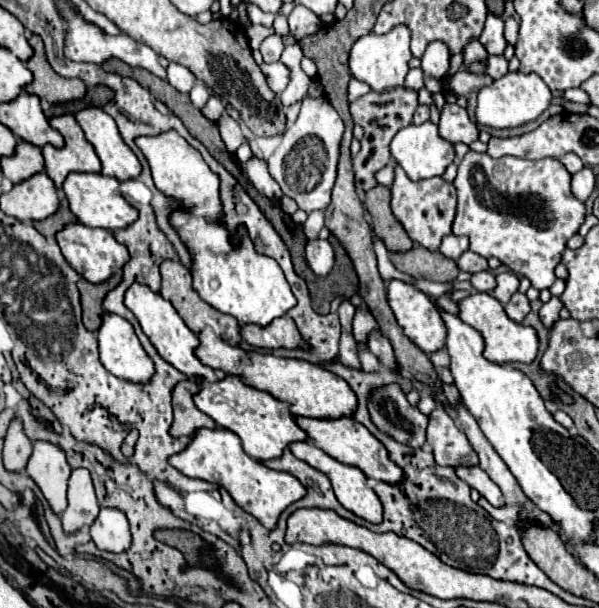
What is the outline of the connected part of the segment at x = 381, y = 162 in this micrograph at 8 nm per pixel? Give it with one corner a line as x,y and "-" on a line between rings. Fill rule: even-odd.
398,87
390,93
376,93
370,91
368,95
356,99
350,103
350,113
354,123
364,127
364,137
362,137
362,149
360,153
352,159
354,161
354,173
356,173
356,191
364,193
366,189
376,185
374,173
382,167
386,167
392,159
390,155
390,141
392,137
406,125
412,123
412,115
418,107
418,91
410,87

